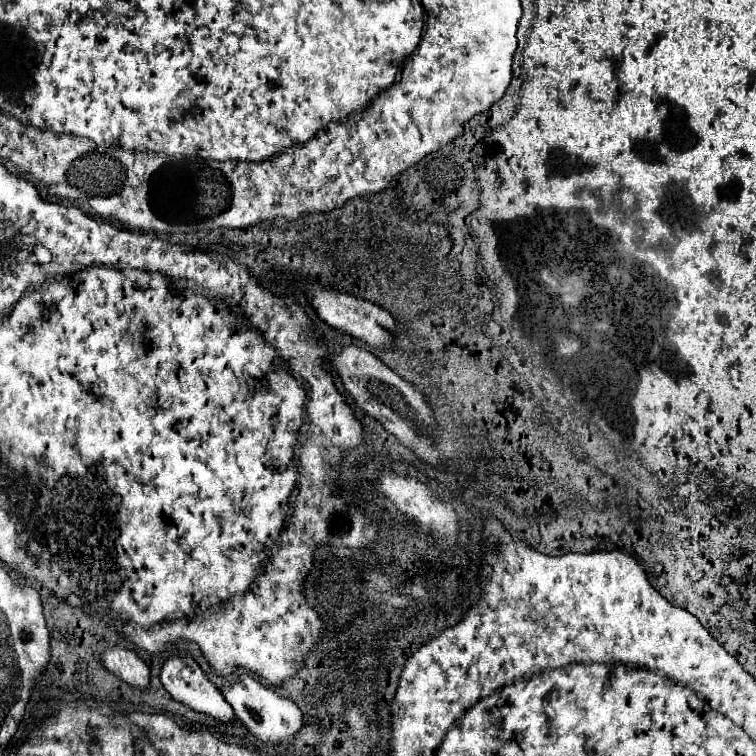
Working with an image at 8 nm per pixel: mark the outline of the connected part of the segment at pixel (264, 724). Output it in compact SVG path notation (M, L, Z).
M241 676L241 682L235 682L233 686L227 686L221 690L221 694L225 696L225 700L233 706L235 716L247 726L247 730L257 736L261 742L273 746L279 744L291 736L295 736L301 726L303 726L303 714L299 710L299 706L279 694L275 694L271 688L263 686L261 682L257 682L251 676Z

